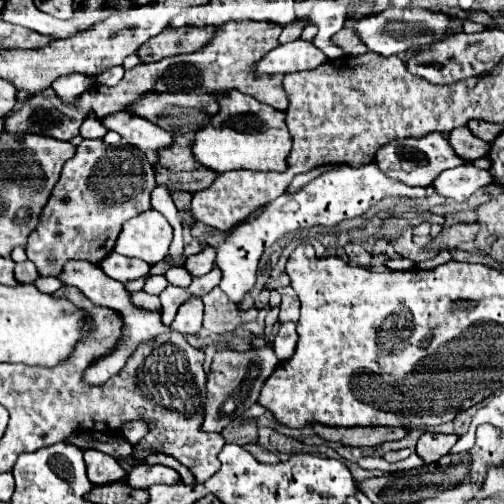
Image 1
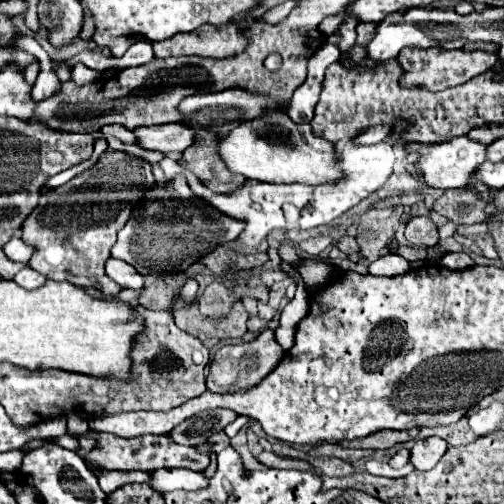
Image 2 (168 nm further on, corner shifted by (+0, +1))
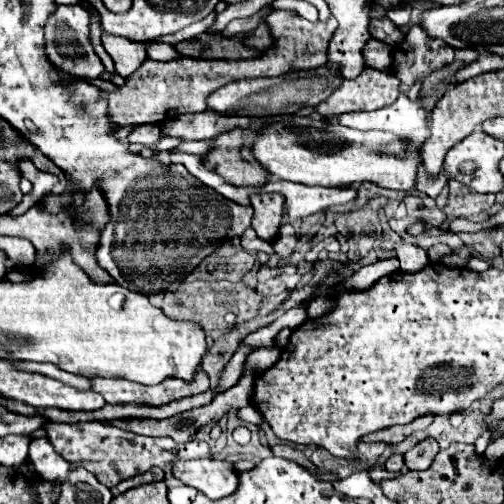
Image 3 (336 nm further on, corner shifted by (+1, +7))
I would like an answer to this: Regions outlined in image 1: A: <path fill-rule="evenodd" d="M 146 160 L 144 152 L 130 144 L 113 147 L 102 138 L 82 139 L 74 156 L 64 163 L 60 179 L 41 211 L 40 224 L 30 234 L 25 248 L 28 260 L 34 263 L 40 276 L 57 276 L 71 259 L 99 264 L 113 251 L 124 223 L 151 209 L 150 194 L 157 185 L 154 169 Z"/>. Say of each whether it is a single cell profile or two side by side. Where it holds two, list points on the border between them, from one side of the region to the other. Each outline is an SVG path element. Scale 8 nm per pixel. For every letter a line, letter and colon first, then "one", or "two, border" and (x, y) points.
A: one

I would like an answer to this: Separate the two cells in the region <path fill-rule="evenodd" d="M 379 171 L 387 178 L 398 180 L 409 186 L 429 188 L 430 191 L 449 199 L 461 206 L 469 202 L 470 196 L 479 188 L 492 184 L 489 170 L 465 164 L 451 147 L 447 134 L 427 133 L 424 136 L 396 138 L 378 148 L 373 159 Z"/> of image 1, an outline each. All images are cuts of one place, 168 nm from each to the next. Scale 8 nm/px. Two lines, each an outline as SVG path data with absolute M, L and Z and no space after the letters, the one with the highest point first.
M432 132L424 136L393 139L378 148L373 162L389 179L398 180L409 186L429 188L442 171L465 164L465 159L458 157L454 152L447 139L447 134Z
M463 164L442 171L430 184L430 191L449 199L461 206L469 202L470 196L479 188L492 184L489 170L479 169L475 165Z

